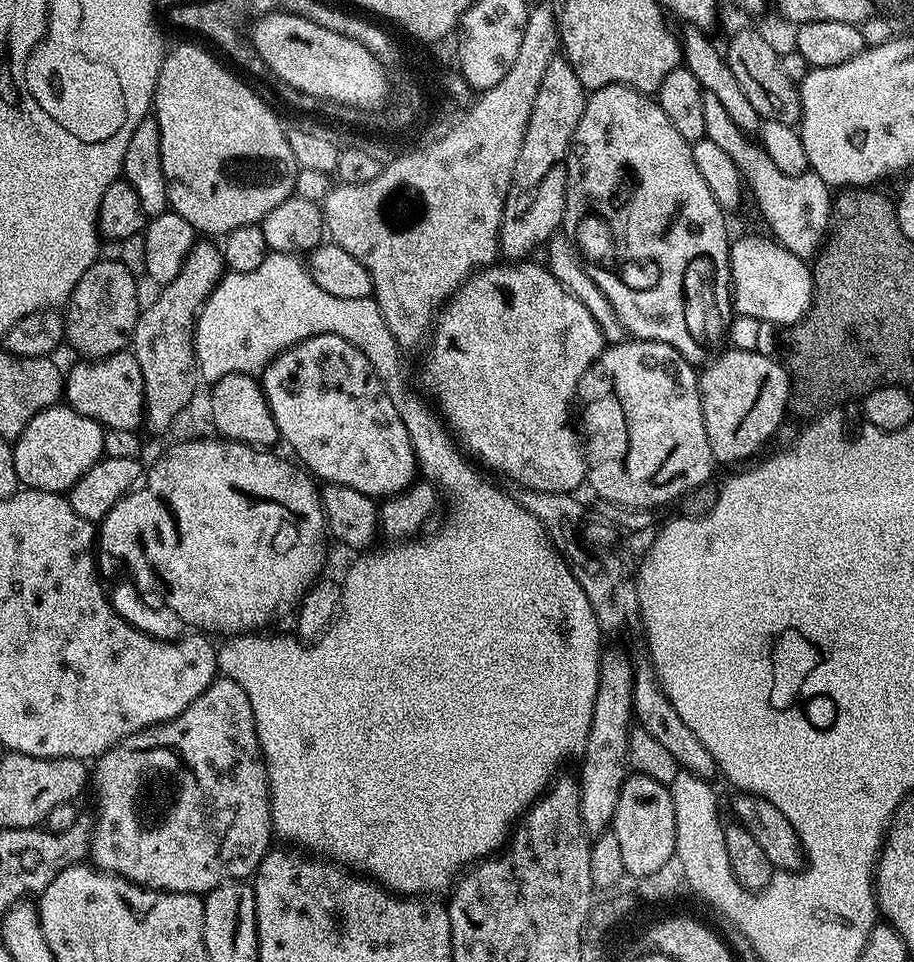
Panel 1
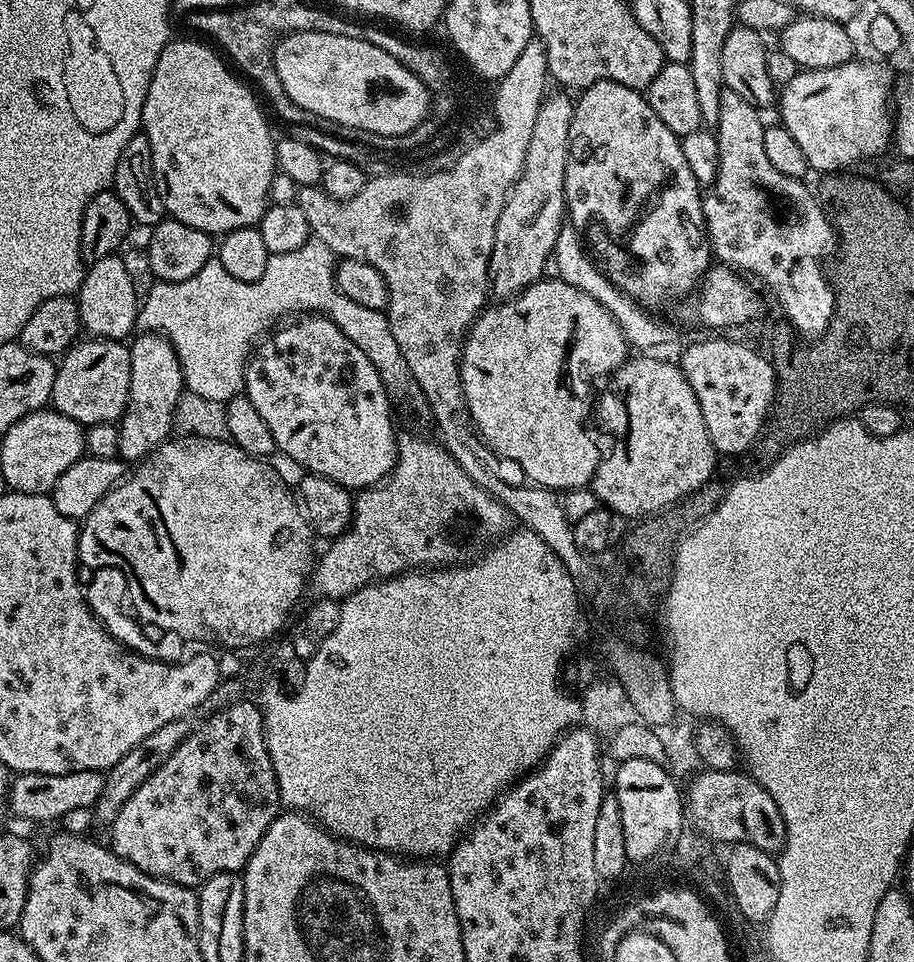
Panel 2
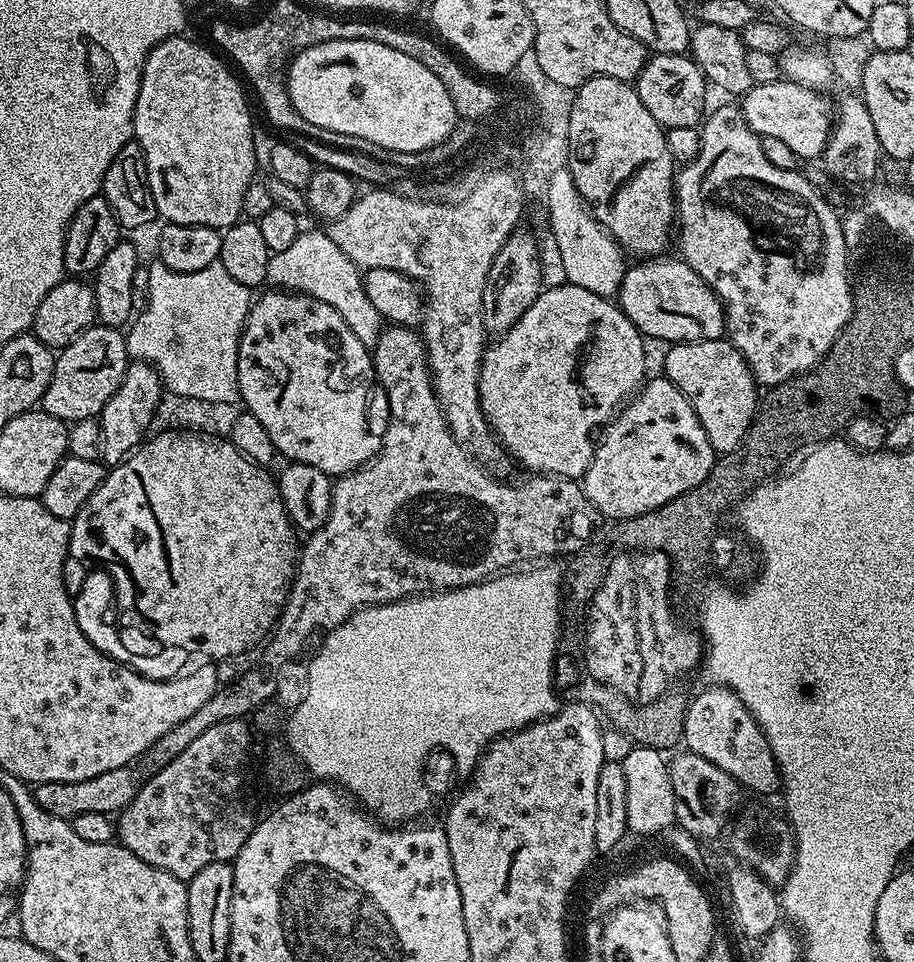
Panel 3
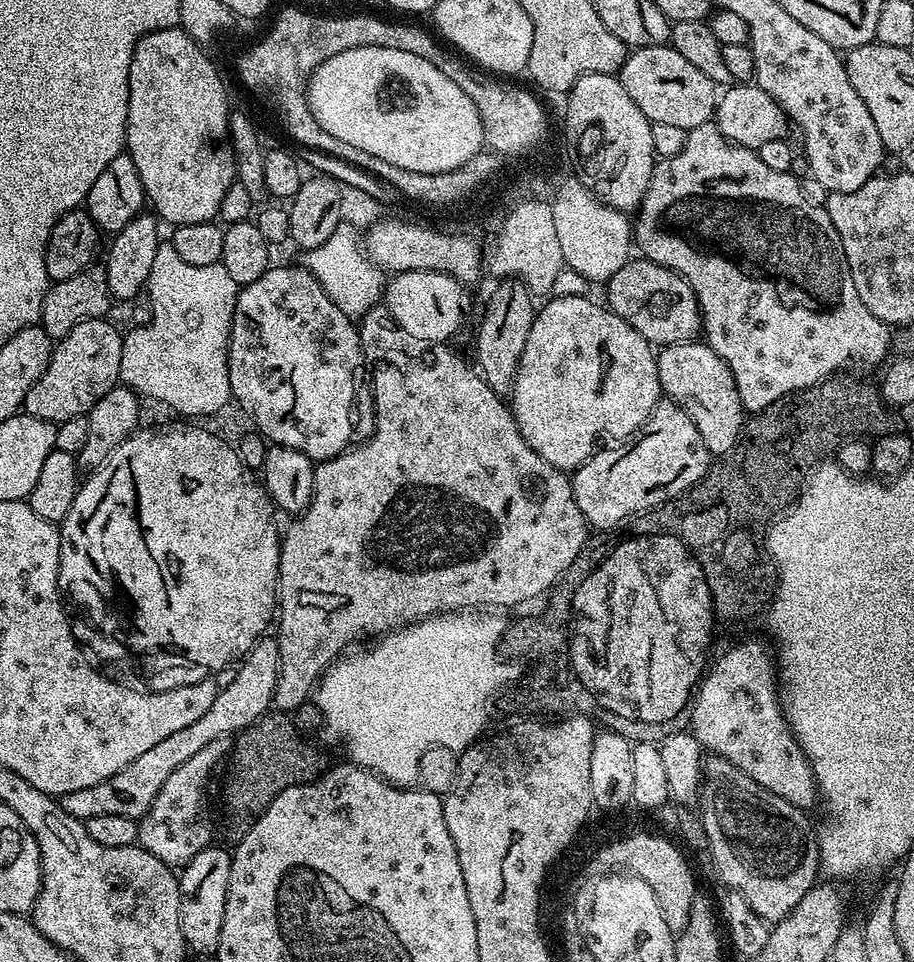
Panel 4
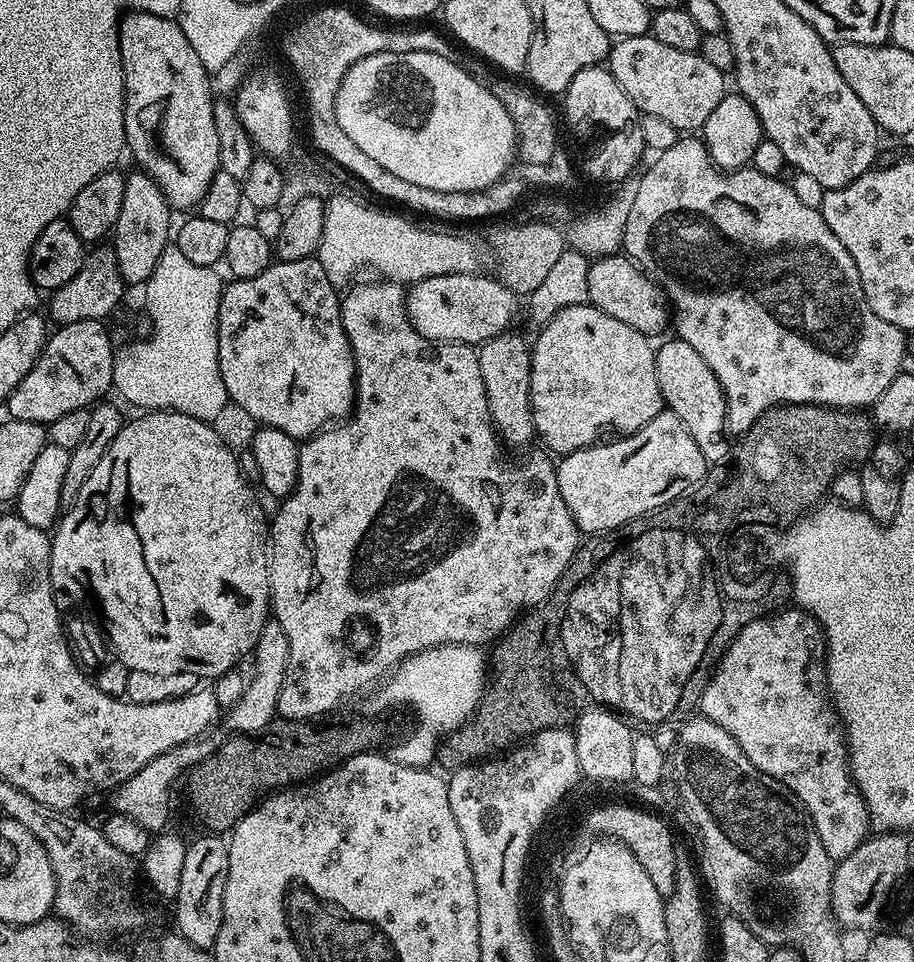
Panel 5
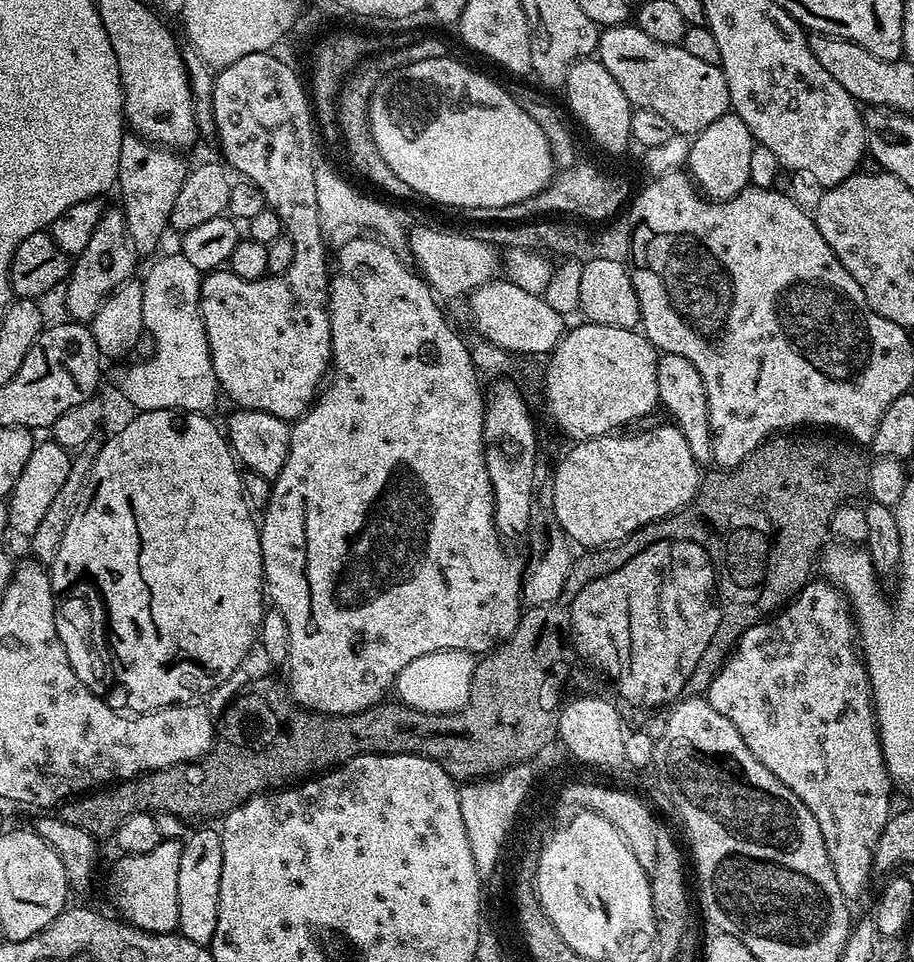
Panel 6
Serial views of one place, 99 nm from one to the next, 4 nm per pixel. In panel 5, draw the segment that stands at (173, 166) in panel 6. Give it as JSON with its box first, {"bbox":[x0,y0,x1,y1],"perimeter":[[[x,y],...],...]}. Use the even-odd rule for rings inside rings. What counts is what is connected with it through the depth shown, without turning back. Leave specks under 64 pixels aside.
{"bbox":[110,170,170,286],"perimeter":[[[139,170],[129,171],[124,178],[126,194],[122,194],[122,214],[118,214],[116,227],[110,233],[110,247],[118,258],[118,270],[123,278],[125,285],[136,286],[144,285],[154,274],[154,266],[158,266],[158,258],[162,258],[162,250],[170,243],[170,228],[168,232],[168,215],[170,209],[168,199],[162,194],[162,190],[151,180],[145,172]]]}

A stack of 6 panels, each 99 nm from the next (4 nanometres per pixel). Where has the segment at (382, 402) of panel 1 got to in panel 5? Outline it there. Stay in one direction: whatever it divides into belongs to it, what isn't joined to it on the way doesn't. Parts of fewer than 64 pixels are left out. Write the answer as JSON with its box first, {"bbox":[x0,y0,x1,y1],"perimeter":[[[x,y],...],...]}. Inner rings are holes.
{"bbox":[218,256,356,442],"perimeter":[[[307,256],[298,262],[273,262],[269,264],[265,272],[258,274],[258,278],[233,279],[231,282],[225,283],[224,293],[218,306],[218,362],[220,363],[222,382],[226,382],[229,401],[242,406],[242,410],[246,410],[246,414],[250,414],[250,418],[254,418],[257,425],[282,430],[293,436],[298,442],[315,436],[329,422],[343,417],[354,404],[356,363],[352,357],[352,347],[348,341],[348,335],[342,326],[340,302],[341,297],[338,295],[337,285],[332,284],[330,278],[326,278],[326,270],[322,270],[322,262],[315,256]]]}

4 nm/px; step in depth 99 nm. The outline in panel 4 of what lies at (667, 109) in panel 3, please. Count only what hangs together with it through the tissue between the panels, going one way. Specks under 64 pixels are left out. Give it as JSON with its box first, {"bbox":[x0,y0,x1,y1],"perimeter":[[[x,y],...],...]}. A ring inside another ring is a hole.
{"bbox":[618,44,718,130],"perimeter":[[[668,44],[631,49],[618,78],[634,106],[638,106],[653,124],[663,122],[665,126],[682,126],[687,130],[713,119],[718,99],[717,85]]]}

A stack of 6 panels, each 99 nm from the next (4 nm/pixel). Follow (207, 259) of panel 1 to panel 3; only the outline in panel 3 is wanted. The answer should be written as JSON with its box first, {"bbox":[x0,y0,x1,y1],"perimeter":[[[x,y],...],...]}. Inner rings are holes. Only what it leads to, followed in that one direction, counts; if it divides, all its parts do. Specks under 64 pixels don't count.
{"bbox":[98,362,165,466],"perimeter":[[[143,362],[129,363],[118,390],[114,390],[110,402],[106,402],[98,417],[102,430],[100,460],[105,465],[115,466],[122,463],[130,453],[135,452],[144,443],[149,435],[148,427],[150,429],[153,427],[156,414],[160,410],[160,402],[165,395],[164,384],[152,365]]]}

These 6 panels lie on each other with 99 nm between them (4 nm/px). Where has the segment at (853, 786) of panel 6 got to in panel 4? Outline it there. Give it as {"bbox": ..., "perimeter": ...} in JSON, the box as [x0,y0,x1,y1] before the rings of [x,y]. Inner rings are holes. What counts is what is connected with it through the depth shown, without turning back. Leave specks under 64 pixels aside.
{"bbox":[690,640,818,810],"perimeter":[[[744,640],[734,645],[729,652],[722,653],[717,660],[715,657],[714,663],[705,671],[695,689],[690,704],[690,731],[705,753],[726,758],[738,766],[742,774],[754,778],[758,786],[770,790],[770,794],[778,794],[778,798],[786,798],[786,802],[795,808],[812,810],[818,804],[816,780],[812,777],[808,757],[798,746],[792,729],[784,720],[784,709],[780,707],[778,699],[778,672],[774,667],[774,652],[769,645],[768,648],[760,640]]]}

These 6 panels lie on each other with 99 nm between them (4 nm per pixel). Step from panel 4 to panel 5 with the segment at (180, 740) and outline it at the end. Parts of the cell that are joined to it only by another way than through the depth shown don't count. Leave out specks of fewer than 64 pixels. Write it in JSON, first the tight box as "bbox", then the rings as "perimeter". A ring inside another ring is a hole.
{"bbox":[111,618,290,834],"perimeter":[[[269,618],[262,626],[262,634],[258,634],[258,642],[251,657],[256,673],[245,683],[244,693],[238,698],[238,702],[234,702],[232,708],[227,709],[229,733],[254,736],[272,723],[278,712],[282,682],[286,678],[289,650],[290,638],[286,638],[286,630],[276,619]],[[205,734],[182,746],[174,746],[166,750],[166,754],[158,754],[158,758],[146,762],[142,770],[138,770],[132,778],[126,778],[126,782],[119,784],[111,793],[111,811],[126,814],[126,818],[134,818],[134,822],[138,822],[138,826],[142,826],[149,834],[163,833],[168,824],[168,799],[172,796],[172,783],[202,763],[206,757],[216,753],[222,740],[212,735]]]}

